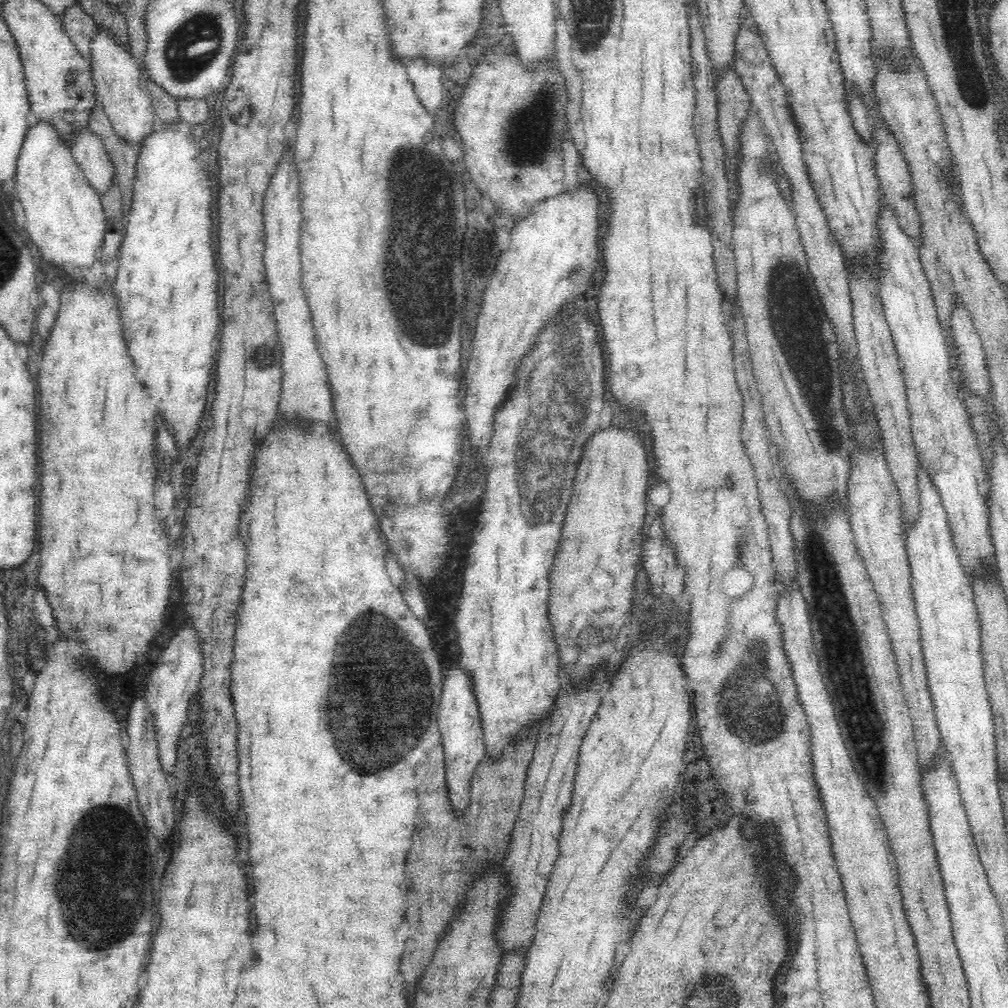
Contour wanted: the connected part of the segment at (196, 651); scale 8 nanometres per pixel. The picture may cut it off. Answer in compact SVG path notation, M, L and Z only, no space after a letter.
M185 619L174 632L174 636L168 640L168 644L162 648L158 656L158 662L153 666L150 684L146 688L148 705L156 716L156 731L158 731L158 755L164 767L166 776L176 764L176 738L182 729L182 722L186 720L186 710L189 703L194 700L198 684L203 680L205 672L205 655L203 642L200 639L200 631L194 627L190 619Z

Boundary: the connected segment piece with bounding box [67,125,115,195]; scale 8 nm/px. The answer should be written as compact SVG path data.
M82 125L77 131L69 132L67 143L86 181L103 195L112 183L115 170L102 139L89 125Z

